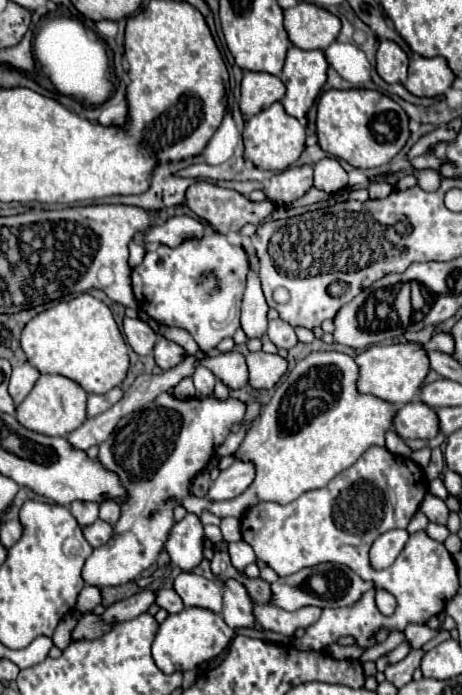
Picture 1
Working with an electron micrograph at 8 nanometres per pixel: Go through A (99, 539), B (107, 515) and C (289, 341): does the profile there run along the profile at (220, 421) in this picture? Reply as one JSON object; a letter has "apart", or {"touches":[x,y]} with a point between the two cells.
{"A":{"touches":[108,540]},"B":{"touches":[119,517]},"C":"apart"}

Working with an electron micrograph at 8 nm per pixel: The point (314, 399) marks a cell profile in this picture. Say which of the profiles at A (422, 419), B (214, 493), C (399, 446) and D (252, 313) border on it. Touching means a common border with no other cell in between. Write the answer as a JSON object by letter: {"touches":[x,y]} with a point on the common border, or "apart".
{"A":{"touches":[392,418]},"B":{"touches":[242,490]},"C":{"touches":[384,435]},"D":"apart"}

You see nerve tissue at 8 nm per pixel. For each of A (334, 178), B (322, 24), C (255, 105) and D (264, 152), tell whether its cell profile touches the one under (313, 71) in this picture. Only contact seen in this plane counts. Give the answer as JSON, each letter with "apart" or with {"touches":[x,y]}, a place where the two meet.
{"A":"apart","B":{"touches":[307,49]},"C":{"touches":[282,85]},"D":{"touches":[286,112]}}

